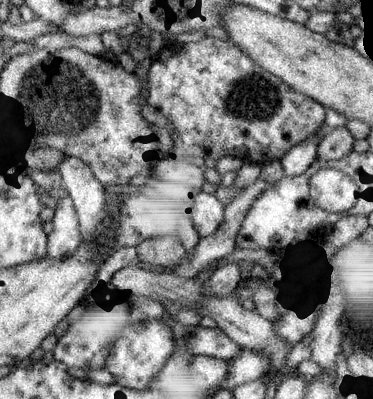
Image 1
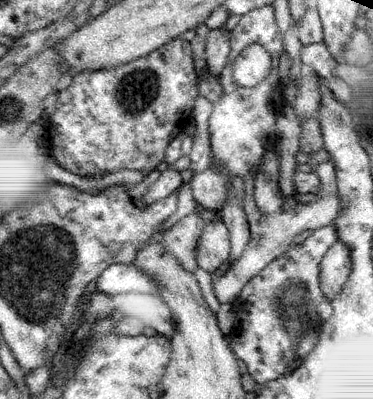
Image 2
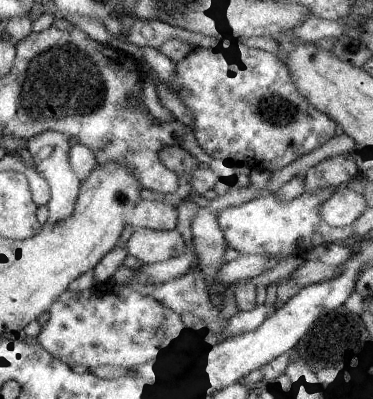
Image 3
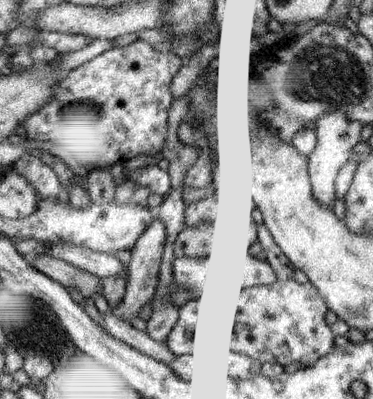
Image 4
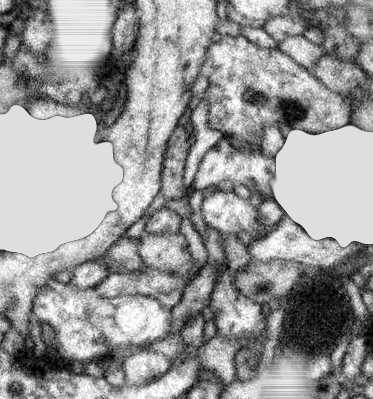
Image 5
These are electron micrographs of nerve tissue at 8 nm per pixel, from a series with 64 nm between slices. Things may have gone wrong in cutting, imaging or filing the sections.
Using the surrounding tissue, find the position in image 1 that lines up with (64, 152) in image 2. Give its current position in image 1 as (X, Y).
(161, 72)

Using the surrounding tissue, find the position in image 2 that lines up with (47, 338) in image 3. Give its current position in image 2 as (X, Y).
(263, 374)

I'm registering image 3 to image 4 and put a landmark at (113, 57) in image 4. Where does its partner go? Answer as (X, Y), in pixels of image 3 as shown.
(253, 55)

